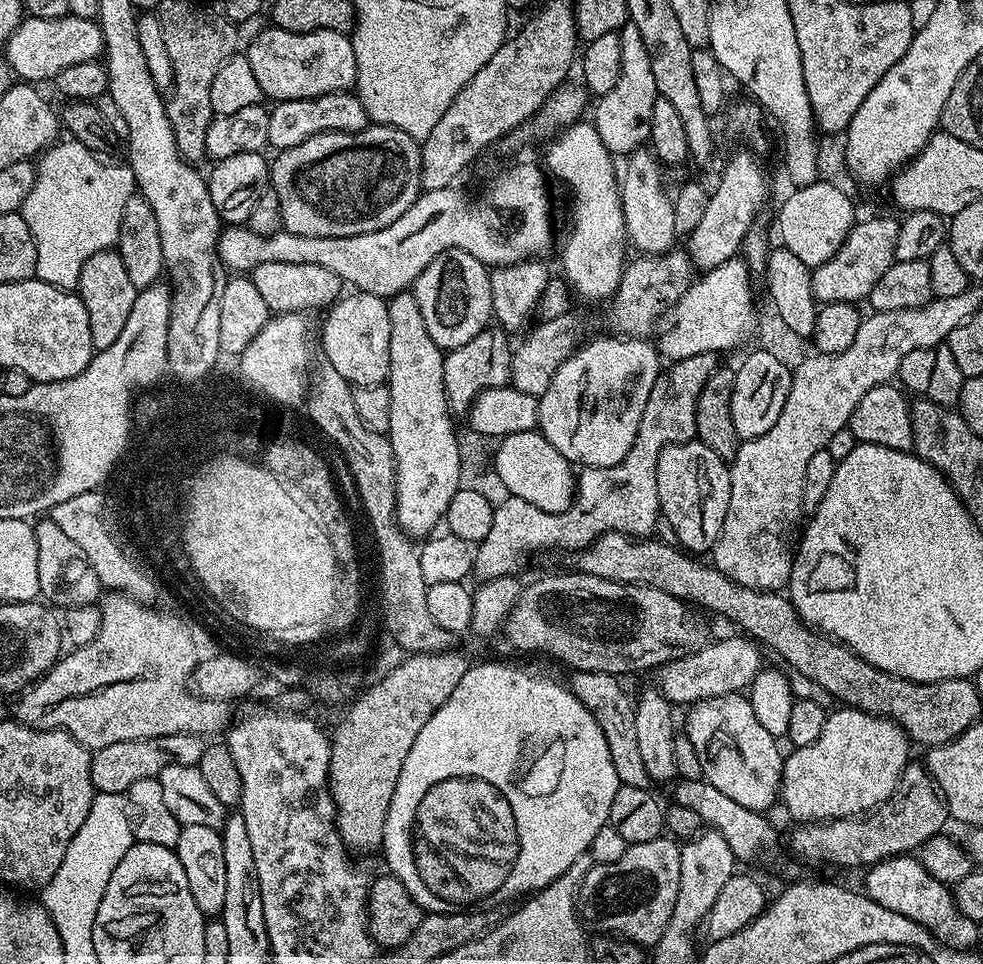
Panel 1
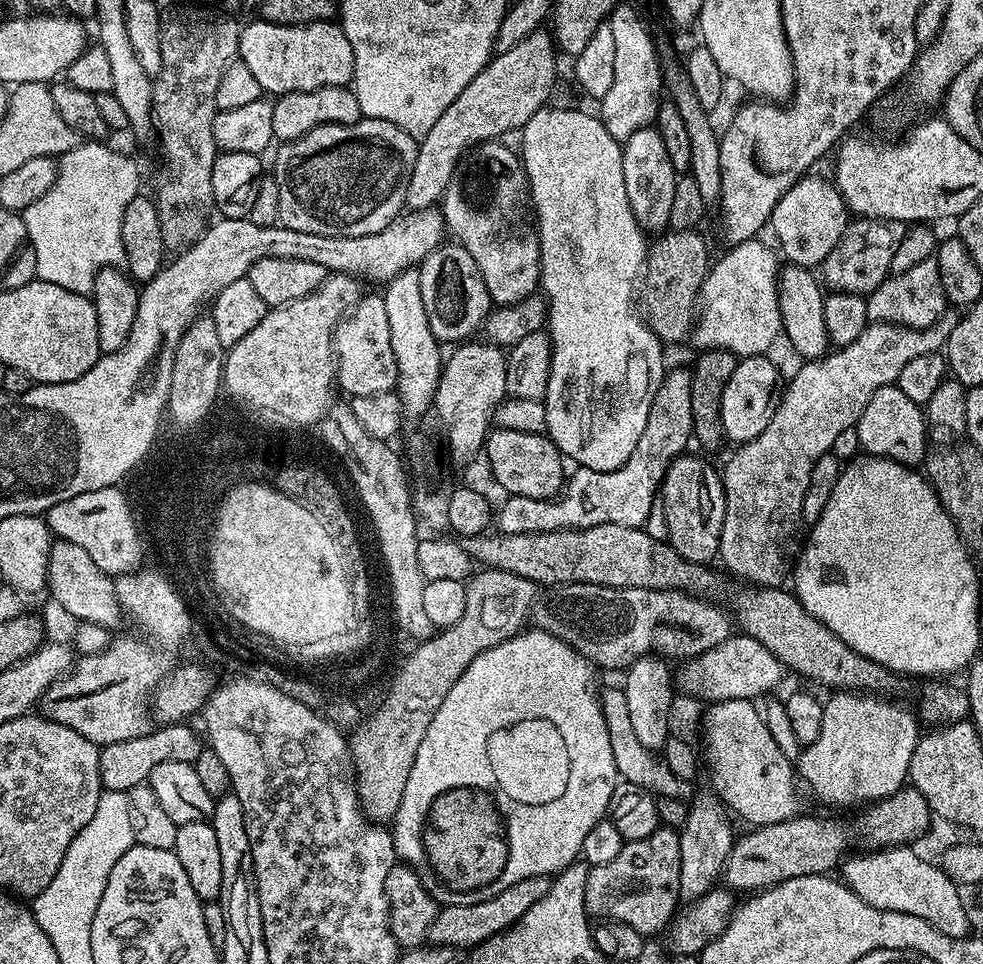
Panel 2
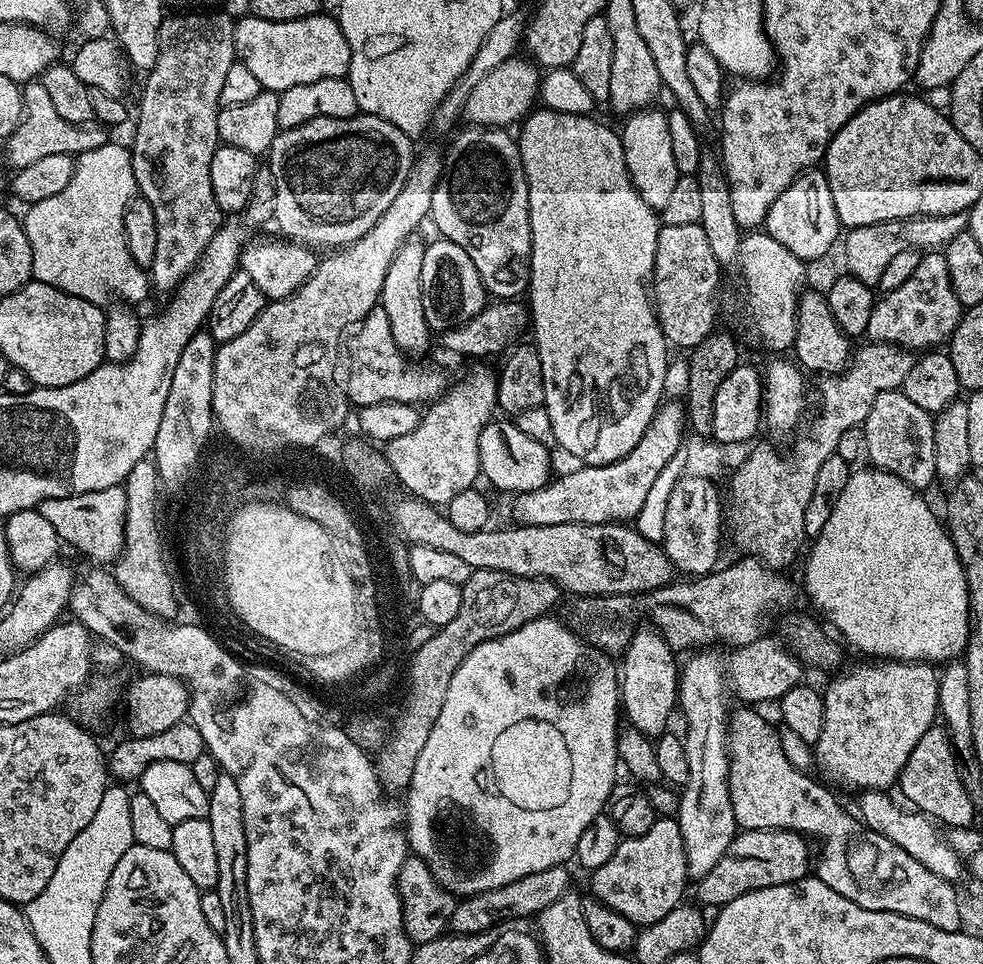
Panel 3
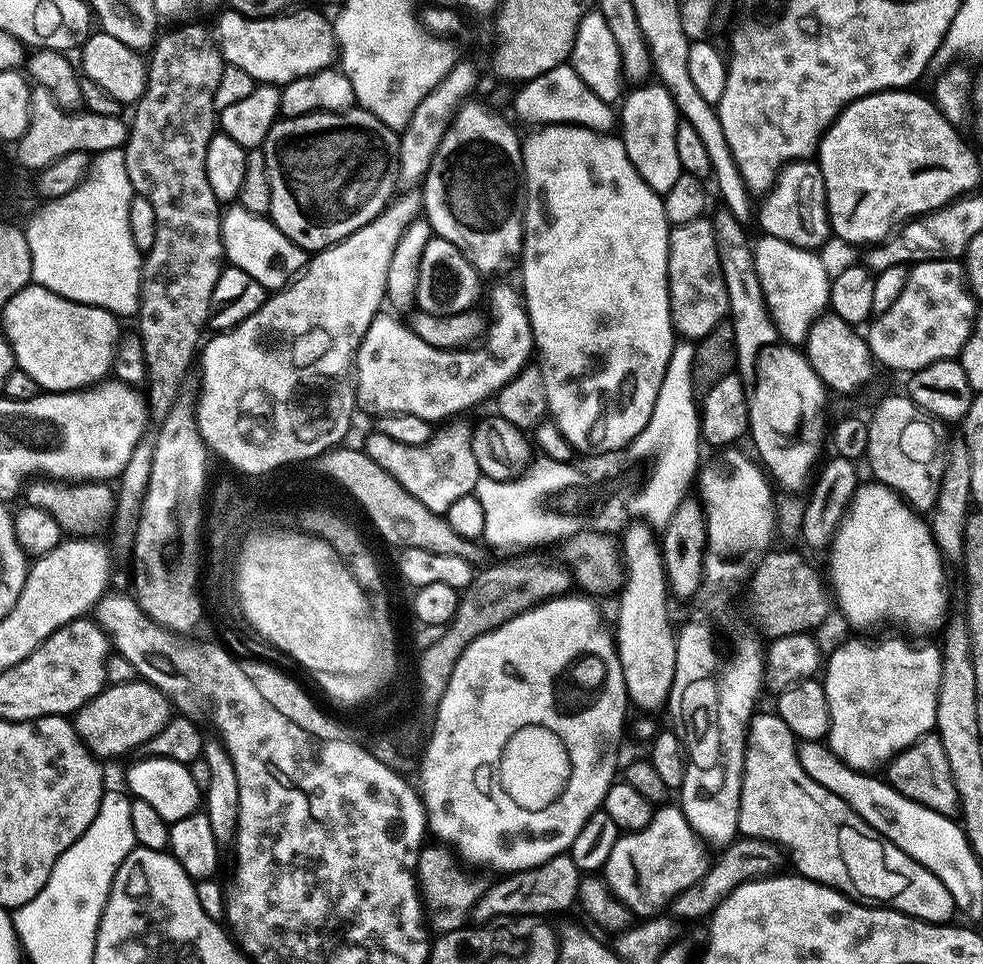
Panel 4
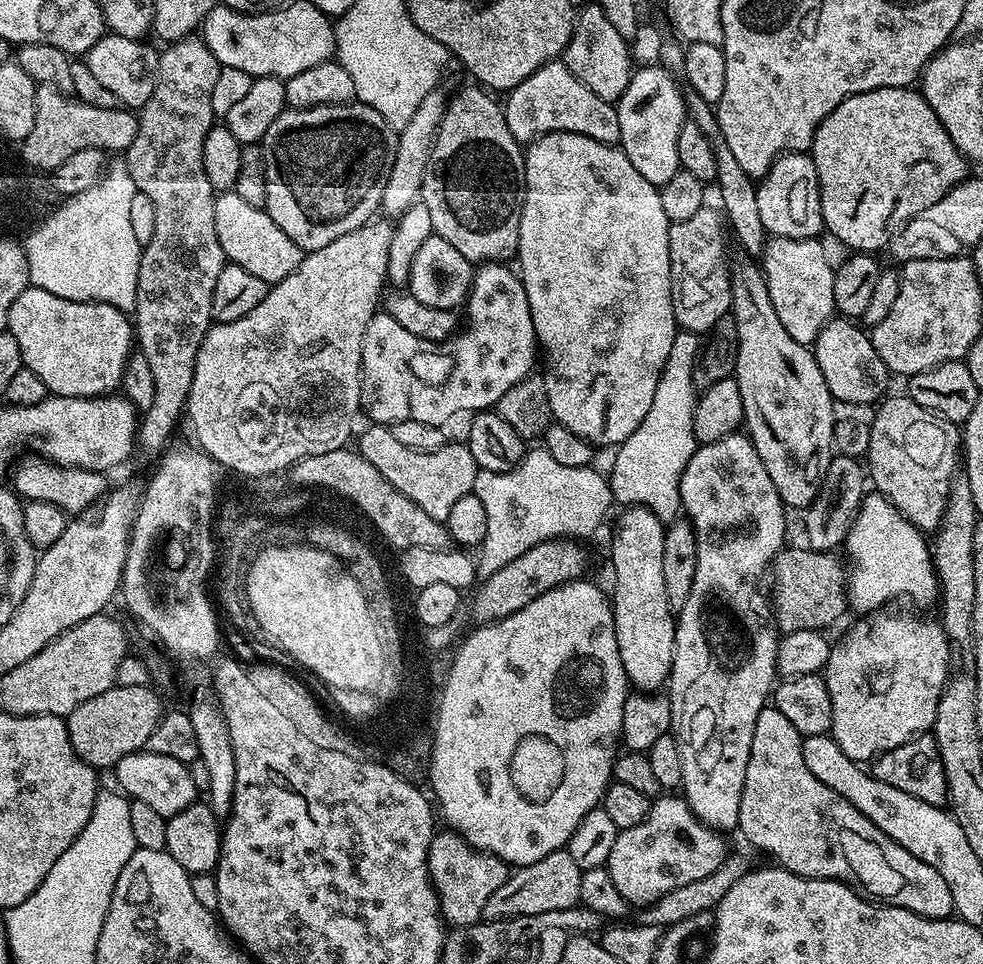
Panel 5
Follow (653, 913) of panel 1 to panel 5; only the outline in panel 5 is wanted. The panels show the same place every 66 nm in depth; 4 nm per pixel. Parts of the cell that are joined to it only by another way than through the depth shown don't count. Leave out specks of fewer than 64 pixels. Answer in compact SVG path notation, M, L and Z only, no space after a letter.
M664 794L653 803L650 814L645 820L638 822L638 826L617 831L614 850L610 850L606 867L610 878L614 878L614 886L618 886L618 894L622 894L629 905L647 906L662 898L662 894L670 894L670 890L678 890L678 886L698 882L698 878L706 878L706 874L718 870L718 866L722 866L724 857L730 852L720 836L723 835L717 829L709 828L695 816L687 800L676 794Z

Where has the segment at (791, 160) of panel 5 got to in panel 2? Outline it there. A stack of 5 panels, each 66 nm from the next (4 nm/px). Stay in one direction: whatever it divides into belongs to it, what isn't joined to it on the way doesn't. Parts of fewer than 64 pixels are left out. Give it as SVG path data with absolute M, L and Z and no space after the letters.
M817 174L803 176L798 183L782 194L772 211L771 231L774 230L789 263L804 268L819 267L830 250L844 236L850 222L850 213L839 190L831 179L823 180Z

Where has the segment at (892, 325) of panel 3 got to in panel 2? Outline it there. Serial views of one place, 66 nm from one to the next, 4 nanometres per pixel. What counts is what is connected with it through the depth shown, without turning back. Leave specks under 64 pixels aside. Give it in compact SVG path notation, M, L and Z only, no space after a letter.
M935 258L918 262L911 270L889 275L878 286L878 290L868 293L868 319L873 324L896 324L900 328L925 329L940 321L949 307L948 295L942 286L942 274Z

